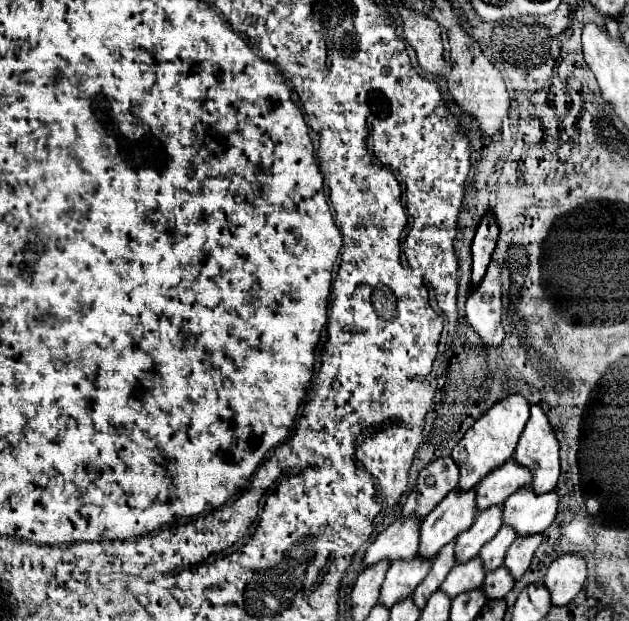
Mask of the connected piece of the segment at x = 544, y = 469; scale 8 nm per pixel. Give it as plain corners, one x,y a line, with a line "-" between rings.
531,406
531,416
519,438
513,460
533,474
533,492
555,490
559,478
559,442
539,406

